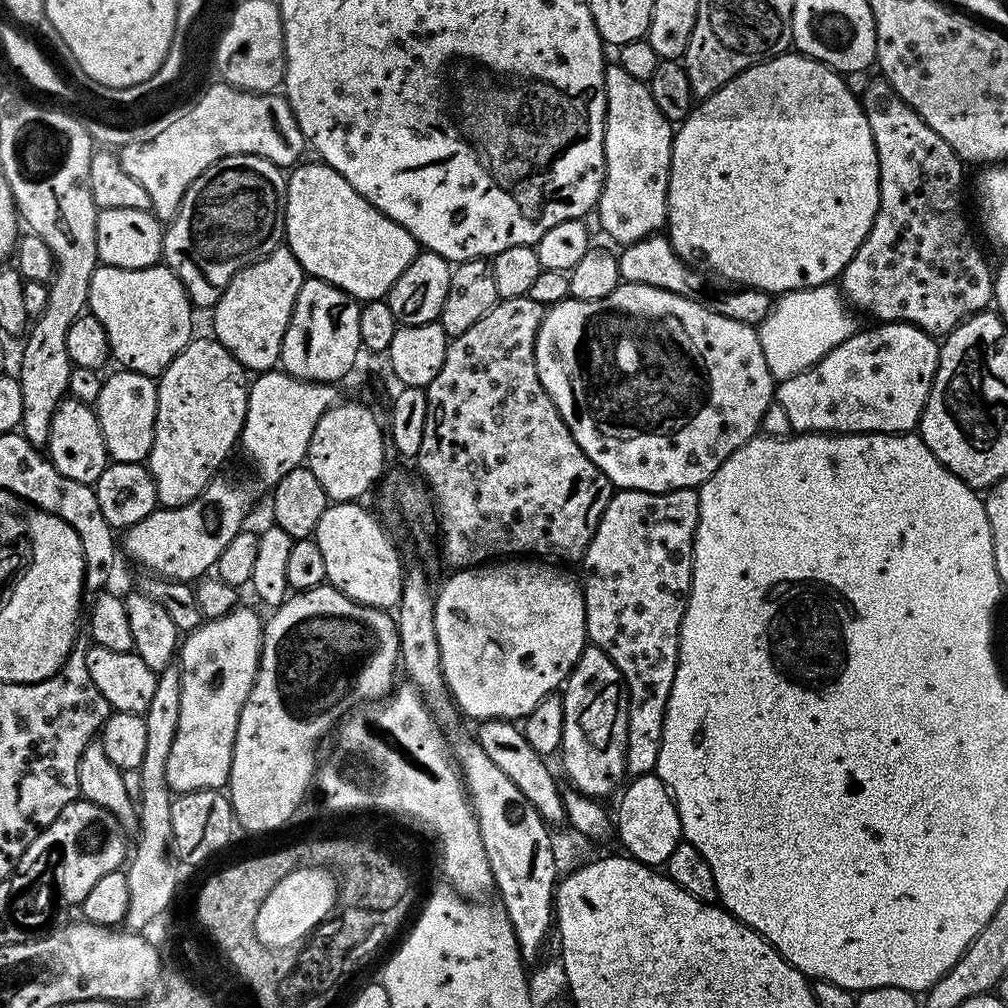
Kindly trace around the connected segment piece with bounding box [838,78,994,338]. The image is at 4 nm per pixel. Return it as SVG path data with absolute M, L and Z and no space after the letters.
M883 78L869 79L862 95L862 107L866 114L866 122L870 122L870 134L874 134L874 146L878 154L880 201L878 202L878 214L874 218L870 234L864 239L862 246L858 246L854 258L840 273L838 287L845 301L857 313L865 312L866 315L873 316L873 321L885 324L916 324L922 330L930 333L931 336L943 338L949 332L954 331L959 324L964 323L968 317L985 311L994 300L992 294L993 269L991 267L988 269L988 260L984 257L983 250L976 245L976 240L972 237L972 228L968 225L968 216L964 213L964 192L960 189L960 183L964 180L965 165L960 157L954 154L950 142L946 142L946 138L942 138L934 130L930 130L930 126L926 126L922 117L909 104L902 102L902 98L898 98L898 94Z

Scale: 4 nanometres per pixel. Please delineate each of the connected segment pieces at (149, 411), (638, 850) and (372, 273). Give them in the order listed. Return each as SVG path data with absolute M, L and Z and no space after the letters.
M116 370L113 376L104 376L102 394L98 394L94 411L98 418L98 426L102 430L102 438L106 442L109 461L130 462L131 464L144 464L150 454L150 446L154 442L154 422L158 410L157 381L146 374L138 374L127 370Z
M648 773L633 777L623 787L616 814L616 836L621 840L625 853L649 867L665 865L667 860L683 841L681 819L678 818L672 793L662 782L660 776Z
M300 162L287 173L286 210L284 211L284 234L286 246L298 258L305 273L313 280L321 280L340 288L358 302L383 300L398 282L402 270L414 262L418 251L417 237L410 235L396 221L378 211L362 198L362 194L342 178L342 174L323 162L304 164Z

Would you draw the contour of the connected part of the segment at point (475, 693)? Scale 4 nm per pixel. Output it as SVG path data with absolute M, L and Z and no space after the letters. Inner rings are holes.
M504 558L499 562L485 562L475 568L462 568L451 573L452 577L449 578L448 581L445 582L444 585L435 593L435 604L434 604L434 627L437 630L437 638L438 638L438 649L441 650L441 668L444 671L444 680L447 684L447 689L451 695L451 699L454 701L455 706L463 715L466 717L473 716L476 722L481 720L507 720L509 722L519 721L521 718L525 718L530 715L532 711L534 711L535 707L538 706L540 702L548 695L555 693L557 689L561 687L567 681L568 675L572 672L573 666L578 662L578 658L582 654L582 650L586 647L586 637L588 635L588 631L586 630L586 610L584 609L584 594L579 583L576 584L571 580L570 577L567 576L564 572L559 572L556 568L557 565L552 562L545 562L540 558Z

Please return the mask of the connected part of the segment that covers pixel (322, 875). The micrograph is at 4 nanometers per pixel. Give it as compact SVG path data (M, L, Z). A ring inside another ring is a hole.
M327 867L294 869L274 886L270 894L266 894L255 924L257 938L261 944L269 946L299 945L305 937L317 931L315 928L331 914L332 907L337 907L337 889L337 877Z

